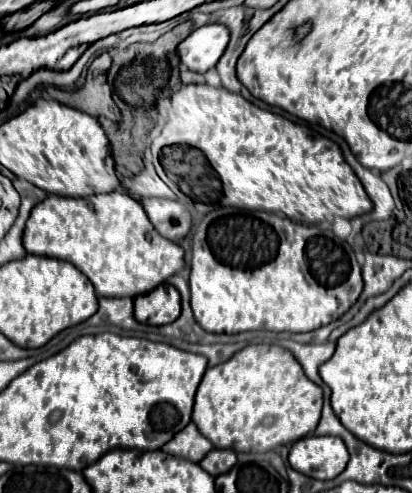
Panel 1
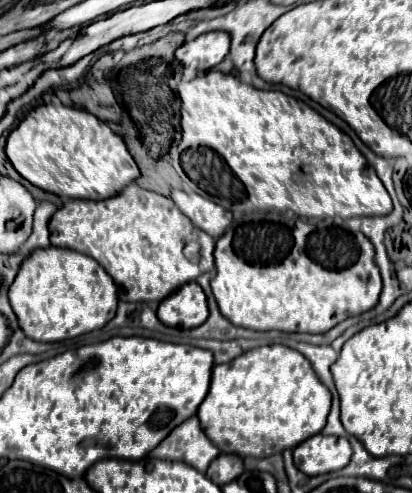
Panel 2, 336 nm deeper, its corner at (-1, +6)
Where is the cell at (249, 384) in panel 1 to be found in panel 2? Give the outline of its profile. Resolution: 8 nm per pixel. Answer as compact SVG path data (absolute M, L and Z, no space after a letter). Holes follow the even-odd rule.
M264 345L250 349L230 363L214 365L212 381L206 399L198 407L198 419L206 437L224 453L236 453L240 457L270 457L284 449L300 445L308 437L320 433L326 425L330 411L330 391L320 383L312 365L302 353L296 353L284 345Z

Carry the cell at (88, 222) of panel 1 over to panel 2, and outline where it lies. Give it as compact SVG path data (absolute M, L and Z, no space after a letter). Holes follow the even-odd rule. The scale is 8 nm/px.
M130 183L124 187L116 197L108 197L102 201L90 201L90 199L70 199L64 203L50 219L50 241L56 247L72 249L78 253L84 253L92 259L96 259L106 273L114 279L116 287L120 289L118 295L122 301L162 301L172 291L176 291L180 285L194 281L198 275L208 273L214 269L214 239L208 237L204 231L194 229L194 225L184 217L176 205L168 197L162 197L158 193L146 191L138 187L136 183ZM188 241L200 243L200 261L192 263L184 257L184 245Z

